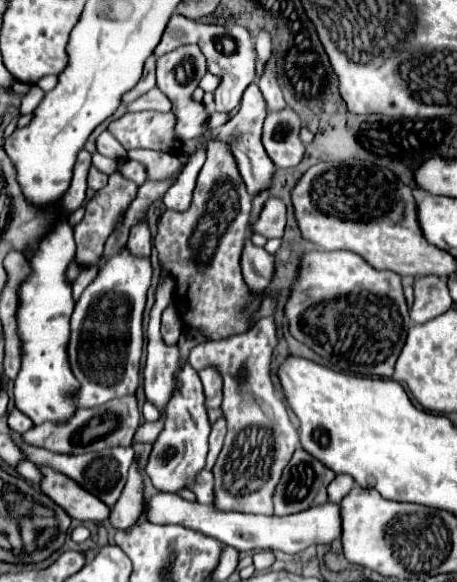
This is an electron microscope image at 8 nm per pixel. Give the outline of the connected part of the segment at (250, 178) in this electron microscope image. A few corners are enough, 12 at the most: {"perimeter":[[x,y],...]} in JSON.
{"perimeter":[[256,83],[238,113],[208,139],[232,145],[252,197],[268,191],[276,165],[260,135],[266,105]]}

